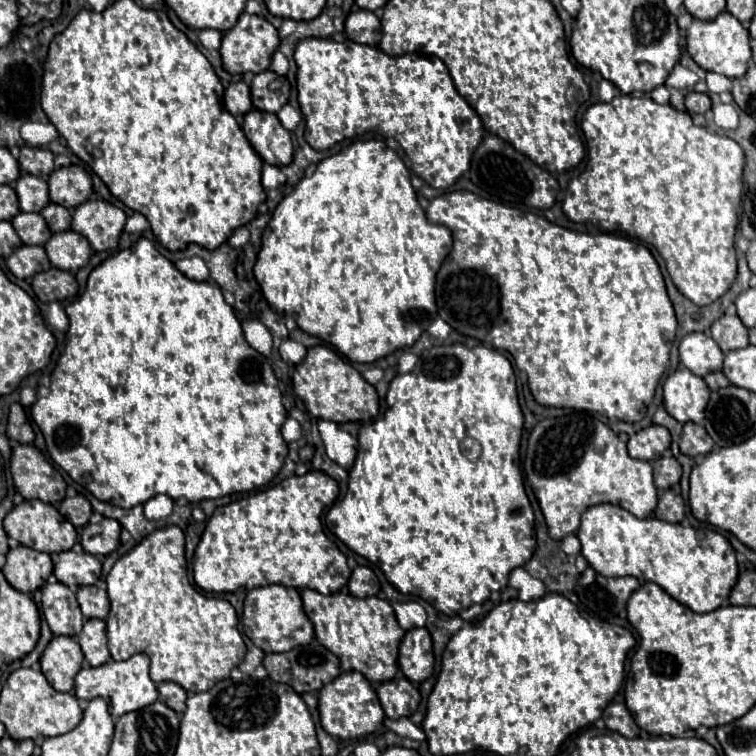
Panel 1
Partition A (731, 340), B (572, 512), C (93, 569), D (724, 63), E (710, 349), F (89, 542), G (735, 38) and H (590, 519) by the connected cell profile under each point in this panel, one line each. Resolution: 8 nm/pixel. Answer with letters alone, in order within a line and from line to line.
A
B
C
D G
E
F
H

